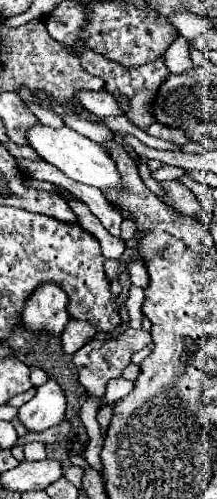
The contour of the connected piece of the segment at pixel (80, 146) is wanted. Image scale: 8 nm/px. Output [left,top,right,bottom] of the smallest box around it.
[28,125,124,191]

